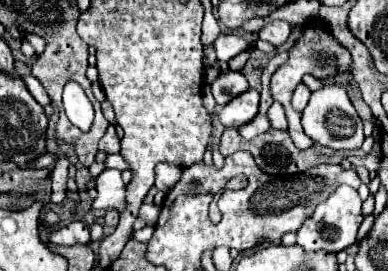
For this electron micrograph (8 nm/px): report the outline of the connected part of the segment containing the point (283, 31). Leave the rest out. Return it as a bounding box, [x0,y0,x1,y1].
[259,20,291,46]

